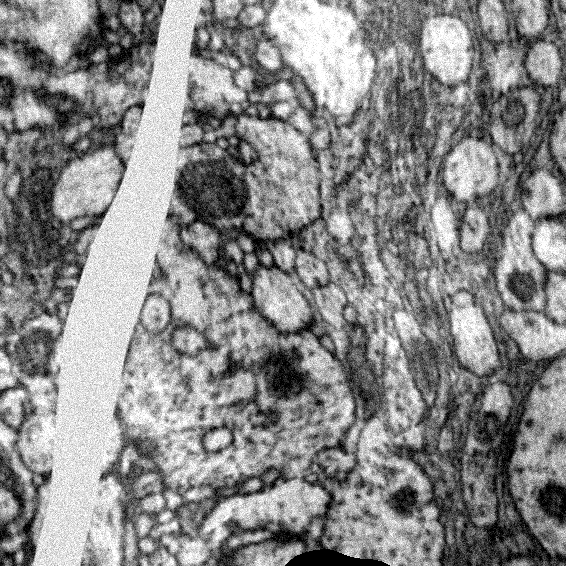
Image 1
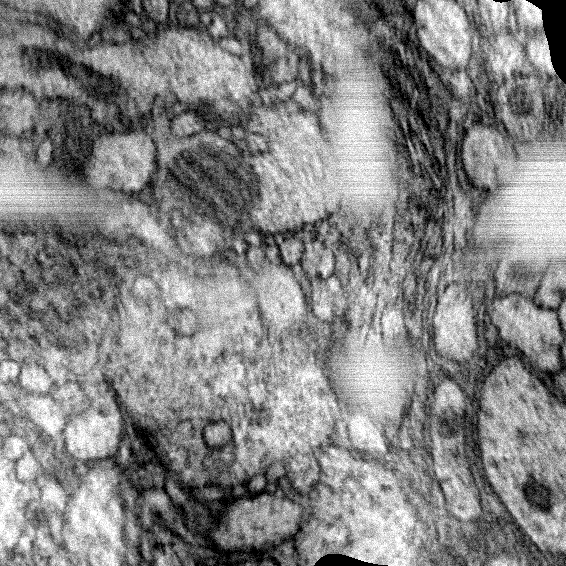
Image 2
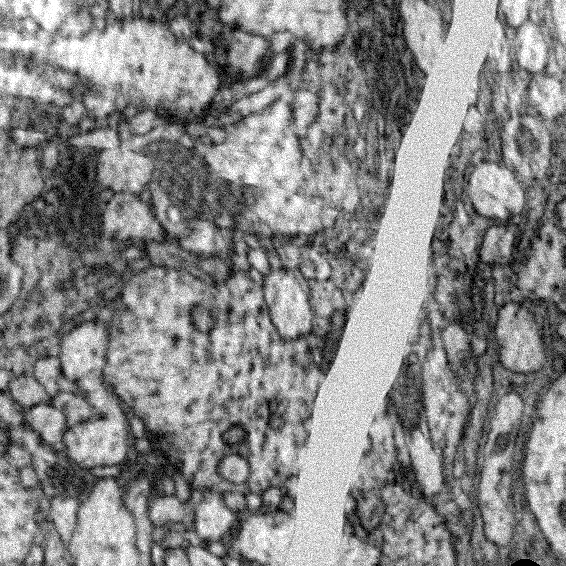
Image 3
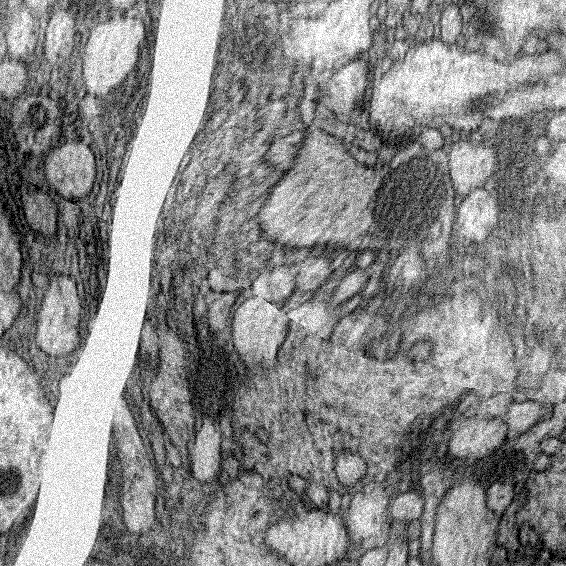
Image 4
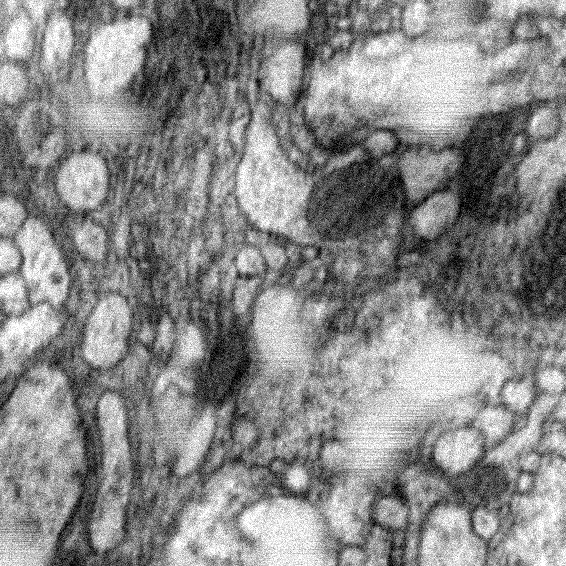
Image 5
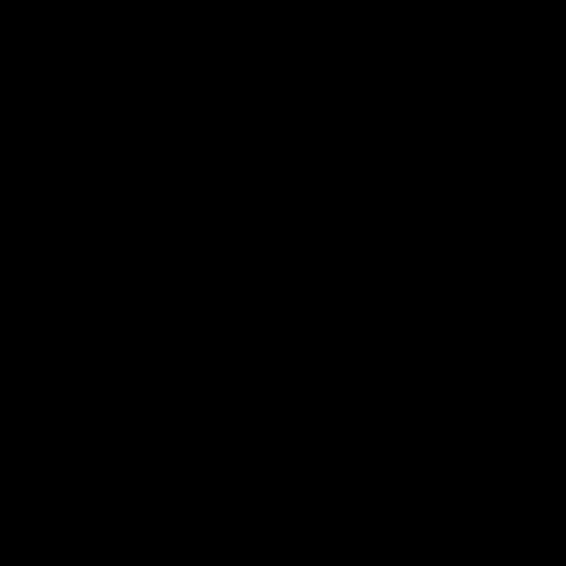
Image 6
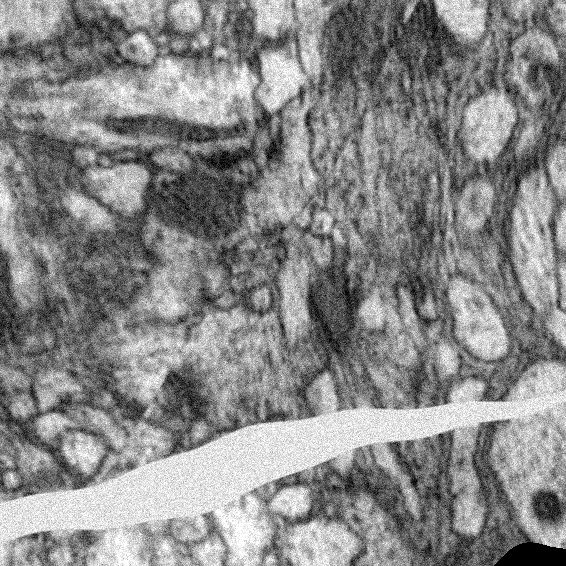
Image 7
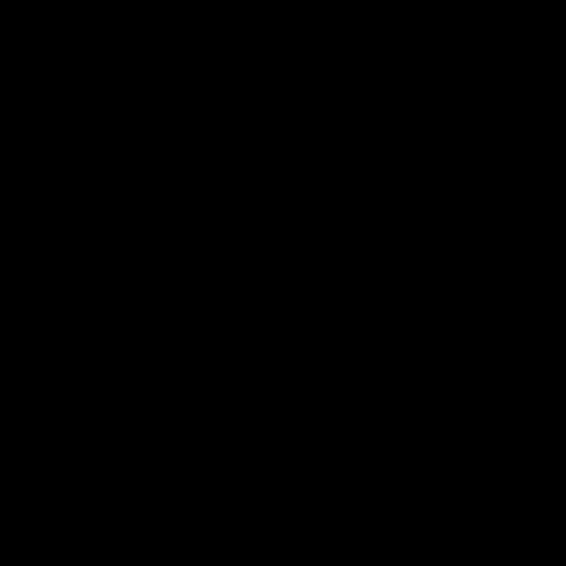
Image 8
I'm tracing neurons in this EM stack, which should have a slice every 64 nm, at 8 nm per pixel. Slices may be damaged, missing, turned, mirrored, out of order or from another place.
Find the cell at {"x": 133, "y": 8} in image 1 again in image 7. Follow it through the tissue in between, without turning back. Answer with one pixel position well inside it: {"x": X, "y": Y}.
{"x": 137, "y": 48}

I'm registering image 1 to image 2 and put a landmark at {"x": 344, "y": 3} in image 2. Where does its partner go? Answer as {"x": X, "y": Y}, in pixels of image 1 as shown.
{"x": 353, "y": 31}

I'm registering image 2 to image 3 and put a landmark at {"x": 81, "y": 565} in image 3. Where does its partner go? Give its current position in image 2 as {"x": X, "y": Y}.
{"x": 70, "y": 554}

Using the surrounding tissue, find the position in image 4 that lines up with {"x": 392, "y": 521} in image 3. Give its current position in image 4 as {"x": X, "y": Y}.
{"x": 256, "y": 505}

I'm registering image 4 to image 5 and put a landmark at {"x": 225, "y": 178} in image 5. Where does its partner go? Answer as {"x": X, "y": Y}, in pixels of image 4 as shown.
{"x": 244, "y": 204}

